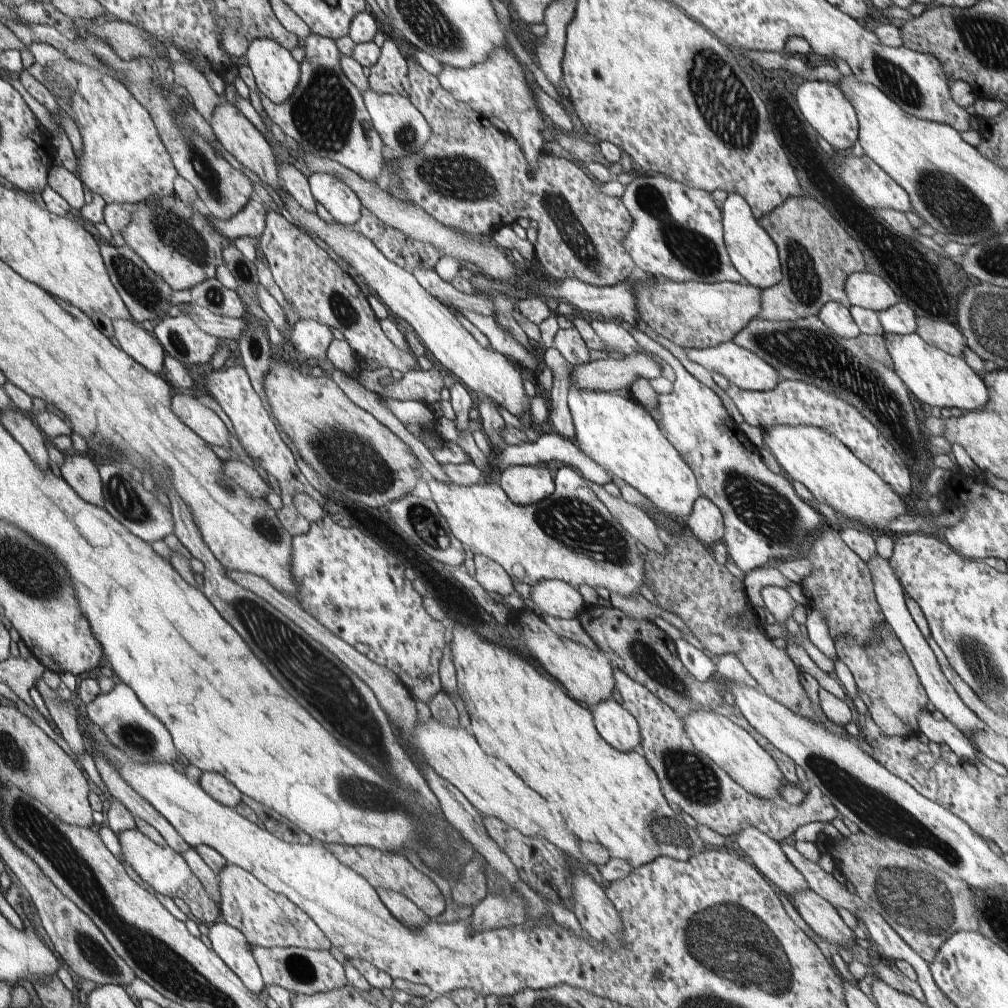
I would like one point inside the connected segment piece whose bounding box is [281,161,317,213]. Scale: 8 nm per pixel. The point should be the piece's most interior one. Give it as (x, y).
(296, 184)

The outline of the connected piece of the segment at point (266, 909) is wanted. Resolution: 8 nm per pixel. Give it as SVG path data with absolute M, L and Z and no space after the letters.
M230 862L219 870L217 879L221 892L221 919L240 930L252 947L330 949L331 940L305 909L294 904L289 897L267 887L250 871Z

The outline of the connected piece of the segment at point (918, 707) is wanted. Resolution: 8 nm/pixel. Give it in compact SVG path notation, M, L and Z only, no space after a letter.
M884 621L875 627L873 639L859 644L852 636L839 635L835 639L837 660L846 664L853 675L857 694L868 707L871 720L888 737L917 737L919 715L926 711L928 696L920 681L904 646Z

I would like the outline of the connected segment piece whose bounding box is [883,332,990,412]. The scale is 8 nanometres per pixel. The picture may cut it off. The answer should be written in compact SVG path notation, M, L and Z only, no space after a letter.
M884 333L883 339L890 358L890 366L902 379L908 390L923 403L938 408L958 408L967 412L984 410L988 404L988 388L982 374L972 370L965 360L945 353L941 348L928 345L918 334Z

